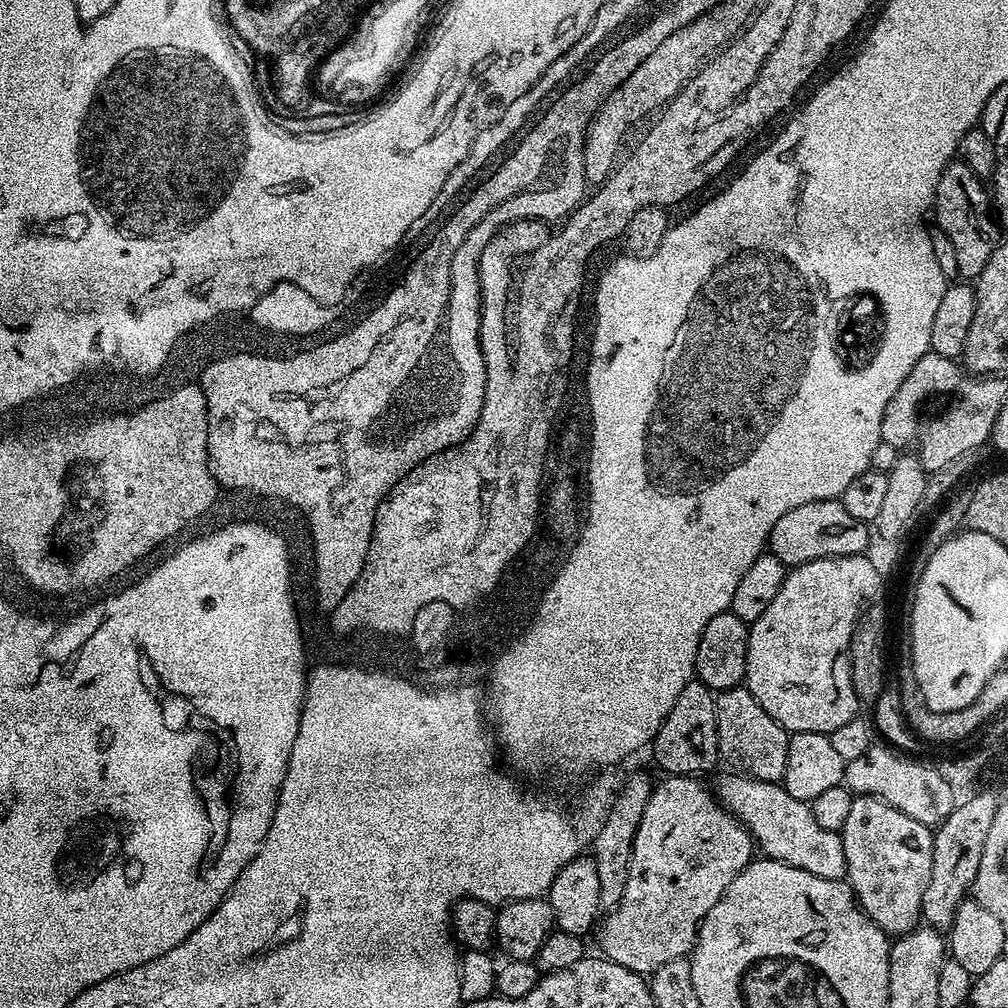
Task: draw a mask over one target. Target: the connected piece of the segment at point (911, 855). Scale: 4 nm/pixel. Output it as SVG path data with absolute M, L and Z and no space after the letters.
M856 796L846 817L846 826L839 833L846 854L846 882L852 887L860 909L889 937L904 936L912 931L921 923L922 894L926 894L926 886L930 886L930 866L934 862L933 829L876 796Z

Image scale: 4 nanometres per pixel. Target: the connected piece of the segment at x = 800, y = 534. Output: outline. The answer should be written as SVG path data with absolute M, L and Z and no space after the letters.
M839 499L815 500L806 502L806 506L794 506L794 510L786 510L786 514L774 522L768 548L786 566L814 562L818 558L858 556L869 551L868 528L865 521L851 516Z

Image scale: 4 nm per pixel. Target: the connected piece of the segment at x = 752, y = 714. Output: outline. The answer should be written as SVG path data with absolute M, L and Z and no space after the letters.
M746 686L727 688L716 696L718 714L718 746L723 763L737 764L739 771L755 780L765 780L771 784L783 781L786 770L786 750L790 733L785 730L750 694Z

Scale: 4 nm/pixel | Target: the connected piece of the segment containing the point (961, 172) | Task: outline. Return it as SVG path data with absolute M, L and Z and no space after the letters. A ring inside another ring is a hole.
M959 158L947 164L938 178L934 197L934 212L936 208L934 224L944 231L946 238L950 238L950 242L954 245L954 258L958 258L958 272L964 278L979 276L982 266L990 262L990 254L994 254L998 243L998 235L996 236L998 224L990 215L989 196L990 192L985 181L976 176L974 170L970 170L970 166L966 166Z

